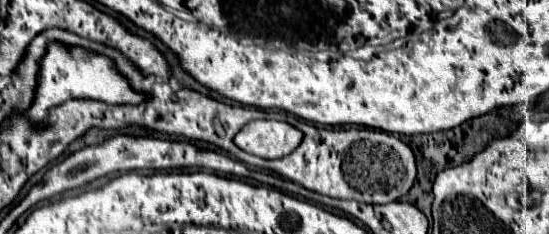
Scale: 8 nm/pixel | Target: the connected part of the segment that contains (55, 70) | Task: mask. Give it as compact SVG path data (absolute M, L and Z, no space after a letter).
M52 41L46 47L44 57L38 61L36 87L30 109L24 111L24 117L32 123L36 131L48 127L48 111L50 107L64 105L70 99L92 99L108 105L138 105L150 99L150 93L136 91L130 81L118 71L114 59L94 53L92 49L84 49L78 45L66 45L62 41Z

